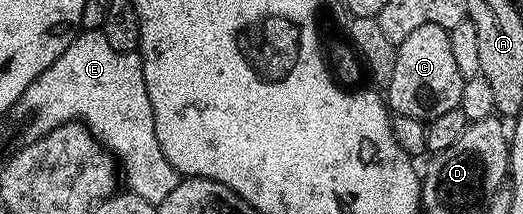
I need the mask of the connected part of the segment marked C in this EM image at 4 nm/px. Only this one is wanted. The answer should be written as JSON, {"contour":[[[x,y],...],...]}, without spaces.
{"contour":[[[434,23],[417,27],[404,41],[399,42],[394,63],[394,75],[386,87],[386,104],[393,114],[410,115],[425,123],[445,111],[460,108],[465,78],[458,71],[454,50],[450,47],[449,30]]]}

